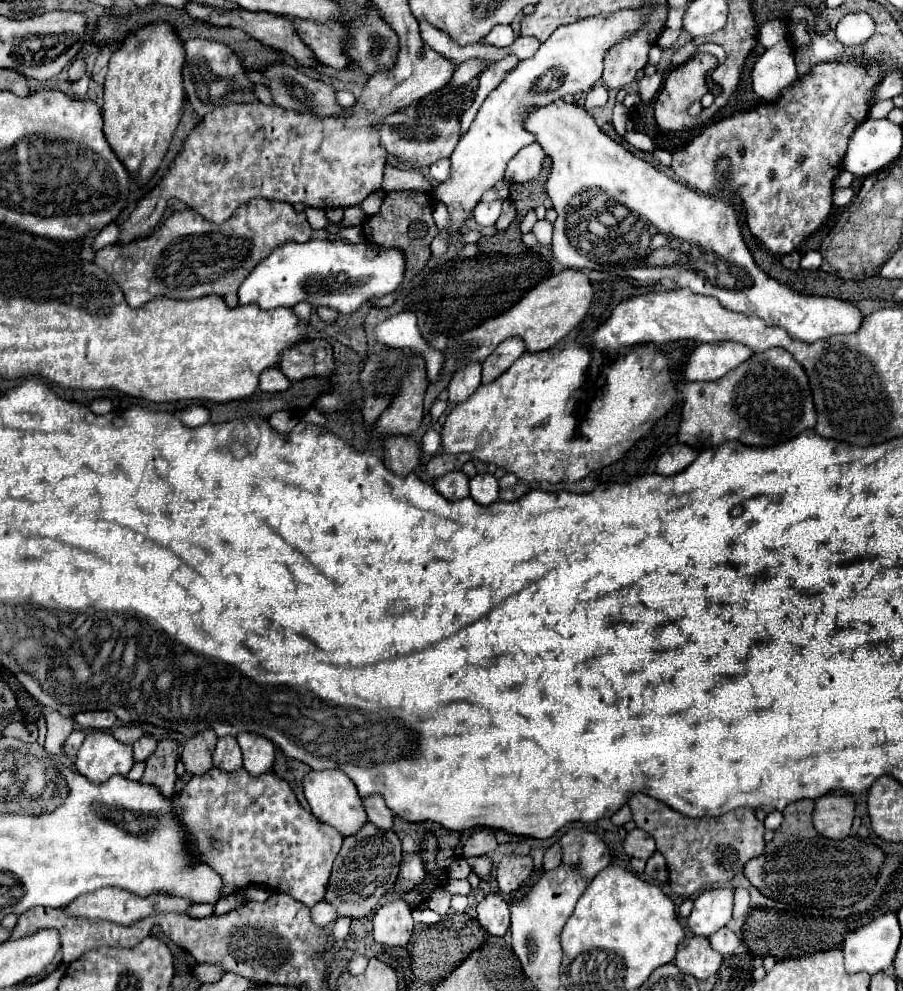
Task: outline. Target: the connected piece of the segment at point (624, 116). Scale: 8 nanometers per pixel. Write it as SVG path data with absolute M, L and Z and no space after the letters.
M616 103L613 109L612 124L616 132L623 137L626 132L626 123L630 118L630 110L623 103Z

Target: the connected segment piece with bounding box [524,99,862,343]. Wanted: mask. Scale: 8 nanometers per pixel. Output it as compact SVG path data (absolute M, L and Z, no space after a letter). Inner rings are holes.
M562 99L542 107L536 105L526 113L524 129L528 129L536 137L536 143L540 143L542 151L552 159L552 171L546 181L546 191L552 199L552 207L558 213L558 219L554 223L552 253L562 267L578 271L596 269L620 277L632 277L648 285L670 277L678 287L690 287L698 295L716 297L722 307L746 315L756 315L764 319L766 325L784 327L790 337L806 343L826 339L830 335L854 333L860 327L862 313L852 303L836 297L796 293L788 285L782 285L776 279L768 277L752 259L742 237L738 213L728 199L700 193L656 171L650 163L632 155L620 143L604 135L582 105L566 103ZM588 211L596 211L596 217L588 219ZM604 211L614 215L614 225L604 225ZM574 221L588 221L576 237ZM654 247L662 249L662 255L668 253L666 265L654 265Z

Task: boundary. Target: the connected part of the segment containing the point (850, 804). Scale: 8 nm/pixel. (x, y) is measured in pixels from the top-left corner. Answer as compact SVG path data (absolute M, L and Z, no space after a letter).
M822 795L814 807L814 829L828 839L846 839L854 821L854 801L846 795Z

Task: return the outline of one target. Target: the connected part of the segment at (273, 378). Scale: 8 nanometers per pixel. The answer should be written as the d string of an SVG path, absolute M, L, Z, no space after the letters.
M278 367L266 369L266 371L260 375L260 389L262 389L262 391L278 393L278 391L286 391L288 387L290 387L290 381L288 381L288 377L286 377Z

